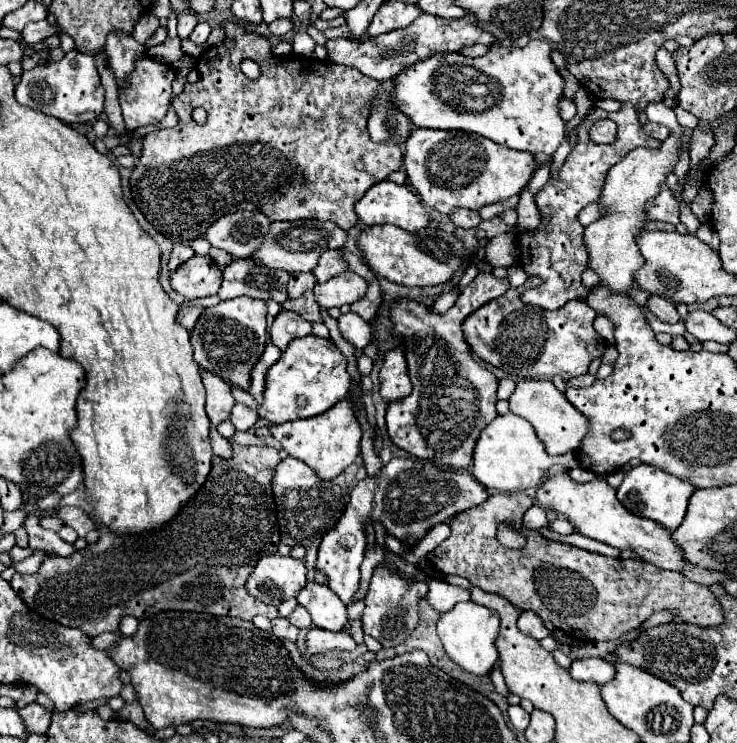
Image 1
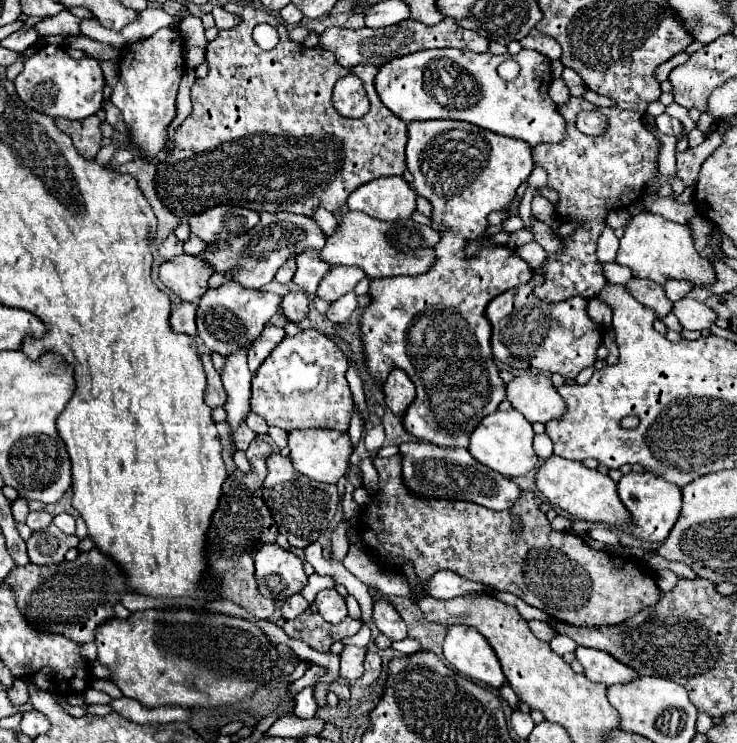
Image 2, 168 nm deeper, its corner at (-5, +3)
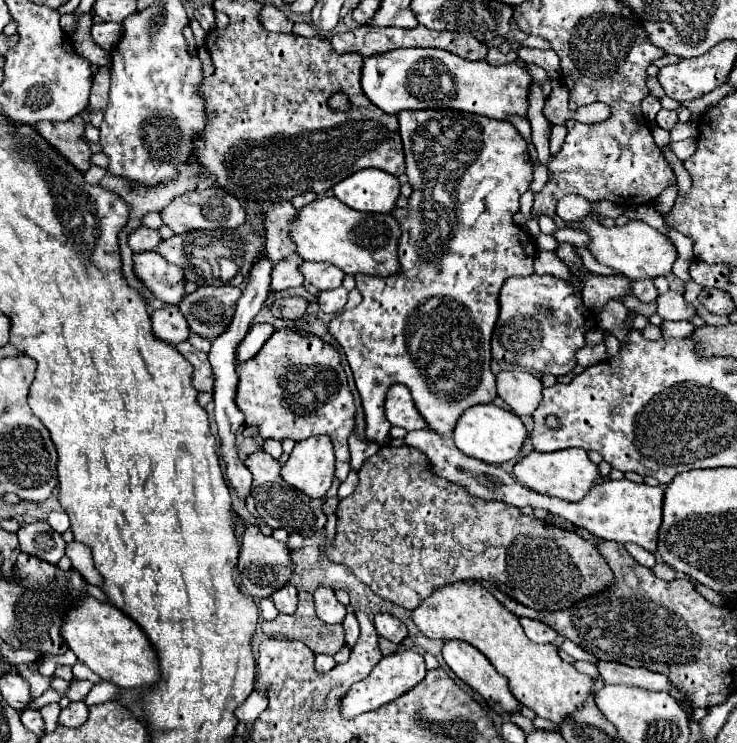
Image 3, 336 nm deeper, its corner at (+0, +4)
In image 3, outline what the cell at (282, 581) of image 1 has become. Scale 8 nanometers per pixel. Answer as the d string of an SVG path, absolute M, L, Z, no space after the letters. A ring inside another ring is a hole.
M247 525L247 531L243 535L241 543L241 553L239 553L239 573L241 573L241 583L247 589L251 597L271 597L277 589L287 585L291 577L295 575L295 563L289 555L289 549L285 543L261 535L259 527Z

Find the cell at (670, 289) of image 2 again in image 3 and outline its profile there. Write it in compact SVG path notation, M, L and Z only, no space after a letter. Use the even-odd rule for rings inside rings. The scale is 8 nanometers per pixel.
M643 279L643 281L635 281L633 283L633 295L637 299L641 299L643 303L653 303L657 299L657 287L653 285L651 279Z

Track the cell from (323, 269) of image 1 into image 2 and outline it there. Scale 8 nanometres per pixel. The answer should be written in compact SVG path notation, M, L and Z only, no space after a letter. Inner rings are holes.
M306 250L306 252L298 254L296 256L296 262L298 262L298 268L296 268L296 274L294 274L292 282L296 286L300 286L304 292L314 294L316 288L318 288L320 278L324 276L324 272L330 266L326 262L320 262L316 250Z

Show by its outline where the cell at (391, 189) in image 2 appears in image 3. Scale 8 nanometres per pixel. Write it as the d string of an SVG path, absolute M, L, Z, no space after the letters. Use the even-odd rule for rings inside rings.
M363 169L333 187L335 197L355 211L391 213L399 199L399 179L381 169Z

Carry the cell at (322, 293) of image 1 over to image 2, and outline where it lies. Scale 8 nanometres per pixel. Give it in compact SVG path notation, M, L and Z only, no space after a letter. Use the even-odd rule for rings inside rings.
M332 266L328 270L328 274L322 276L320 284L318 284L318 296L324 298L326 302L332 302L340 296L344 296L346 292L354 290L354 286L364 278L364 274L360 274L360 270L350 268L350 266Z

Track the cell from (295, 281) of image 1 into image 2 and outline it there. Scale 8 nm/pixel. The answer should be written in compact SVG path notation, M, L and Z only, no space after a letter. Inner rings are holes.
M294 254L288 258L288 262L276 272L276 276L274 276L274 280L278 280L278 282L282 282L282 284L288 284L290 280L292 280L292 274L296 272L296 262L294 262Z

